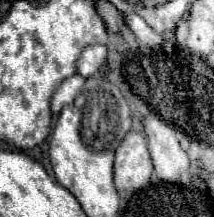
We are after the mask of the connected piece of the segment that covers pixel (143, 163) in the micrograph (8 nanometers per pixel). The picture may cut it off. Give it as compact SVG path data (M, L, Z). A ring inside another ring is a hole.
M128 132L114 158L114 184L118 190L136 192L146 188L152 178L152 160L148 152L148 142L142 132Z

